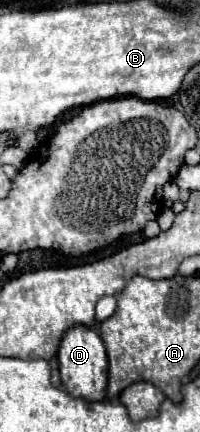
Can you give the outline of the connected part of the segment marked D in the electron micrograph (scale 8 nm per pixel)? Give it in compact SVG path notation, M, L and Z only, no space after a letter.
M75 324L67 328L67 332L61 338L59 350L57 350L57 360L59 360L59 372L61 372L61 382L65 384L67 392L75 398L83 398L87 402L103 400L105 398L105 388L107 388L107 354L103 340L99 334L89 328Z

